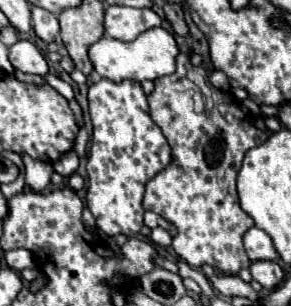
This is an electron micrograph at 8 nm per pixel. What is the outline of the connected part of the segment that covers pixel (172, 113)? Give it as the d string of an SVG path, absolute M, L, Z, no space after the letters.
M179 52L177 70L169 76L157 78L155 90L147 96L151 118L165 134L165 138L173 150L173 160L163 172L159 172L153 180L147 182L143 208L161 214L167 222L171 222L177 228L177 234L173 236L171 246L173 246L175 254L181 260L185 260L189 266L201 268L203 264L211 264L221 274L239 274L241 268L247 268L251 264L245 254L245 248L243 248L243 236L253 226L253 218L249 214L245 214L243 208L239 206L235 180L237 180L237 172L241 170L241 160L243 160L245 152L257 144L263 144L271 136L271 132L257 130L253 126L251 116L239 108L237 100L231 100L233 96L229 92L221 92L217 88L211 88L211 92L213 92L211 98L215 100L211 114L209 116L205 112L195 114L193 112L195 84L185 76L187 60L189 60L189 56Z

